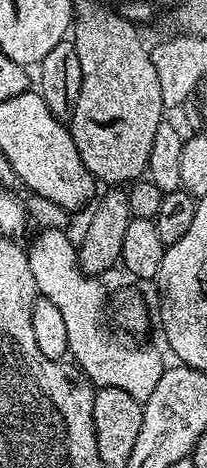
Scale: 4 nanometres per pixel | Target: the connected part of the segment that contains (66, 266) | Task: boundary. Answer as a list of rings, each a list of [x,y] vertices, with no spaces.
[[[41,229],[38,237],[30,245],[27,245],[29,262],[31,263],[31,275],[35,275],[35,287],[40,296],[51,299],[55,307],[63,314],[65,326],[67,326],[67,343],[69,344],[68,356],[76,364],[81,366],[89,380],[97,387],[119,387],[119,391],[127,391],[135,400],[144,403],[155,391],[159,379],[167,367],[166,362],[161,362],[161,357],[153,349],[140,349],[134,338],[124,331],[114,331],[112,328],[101,329],[101,316],[105,313],[105,289],[100,285],[96,276],[87,274],[77,264],[77,245],[63,229]]]

